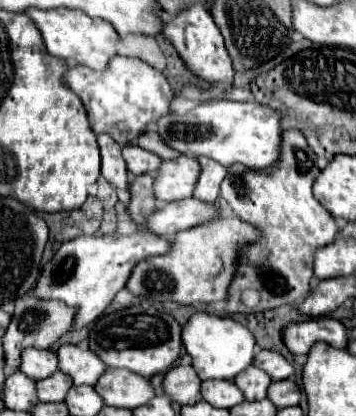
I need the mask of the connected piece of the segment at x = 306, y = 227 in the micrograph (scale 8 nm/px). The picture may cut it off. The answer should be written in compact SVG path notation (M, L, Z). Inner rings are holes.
M297 129L283 131L283 147L279 163L265 171L247 171L243 165L233 165L221 183L221 197L247 223L261 229L261 239L241 251L237 277L229 287L227 313L257 313L291 305L307 297L313 281L315 249L329 245L339 235L339 225L331 213L313 197L313 183L319 175L317 155L309 153L309 145ZM245 289L257 289L261 303L247 309L241 301Z

